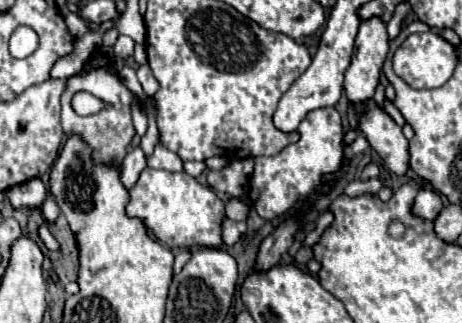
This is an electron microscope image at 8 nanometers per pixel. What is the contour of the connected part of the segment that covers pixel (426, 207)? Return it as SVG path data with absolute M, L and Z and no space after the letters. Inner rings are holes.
M421 188L417 198L415 198L415 206L413 212L425 220L435 220L435 216L443 210L443 198L439 196L439 192L435 190L425 190Z

